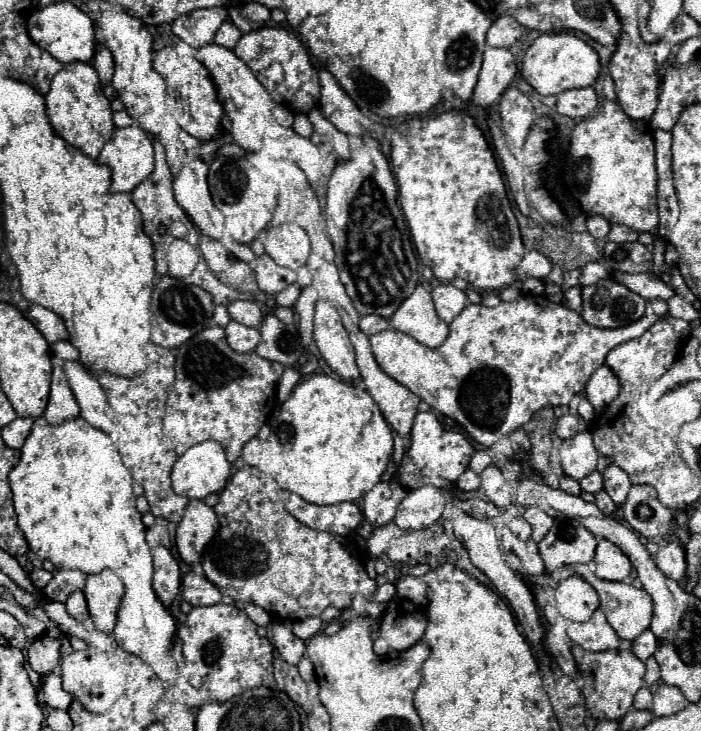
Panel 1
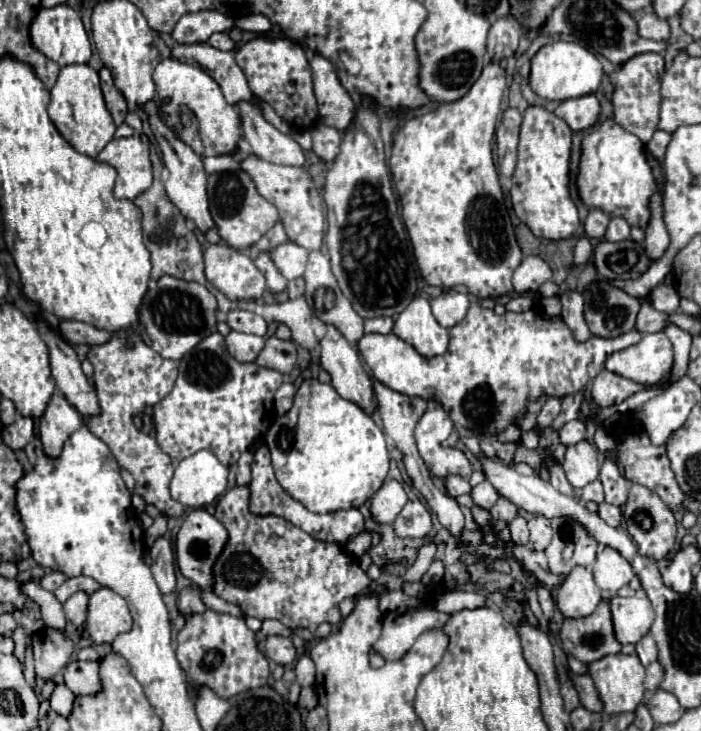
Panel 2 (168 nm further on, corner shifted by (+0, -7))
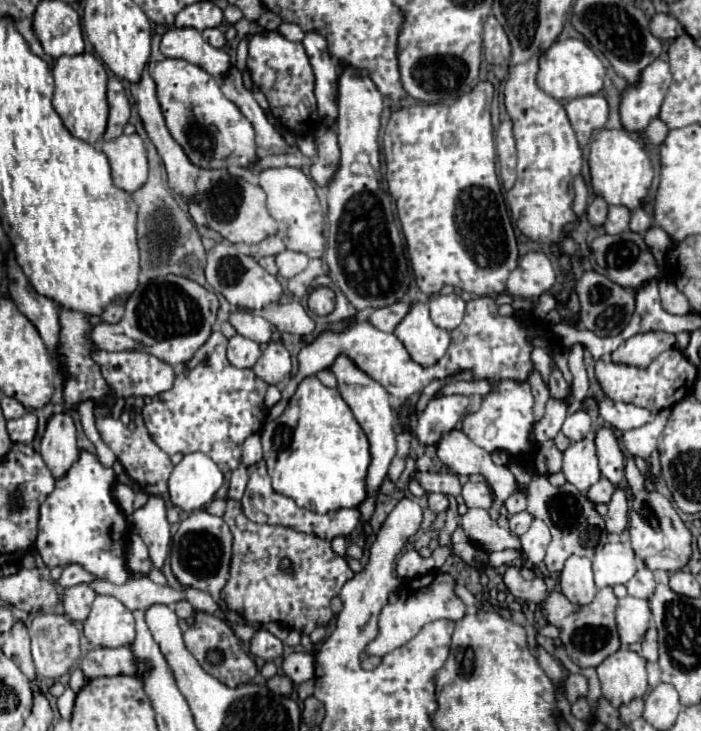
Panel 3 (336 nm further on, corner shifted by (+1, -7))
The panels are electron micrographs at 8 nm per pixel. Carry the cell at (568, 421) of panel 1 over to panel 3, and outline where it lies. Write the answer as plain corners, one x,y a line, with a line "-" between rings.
583,409
569,415
563,423
563,435
571,441
581,441
583,437
587,437
589,431
591,431
591,419

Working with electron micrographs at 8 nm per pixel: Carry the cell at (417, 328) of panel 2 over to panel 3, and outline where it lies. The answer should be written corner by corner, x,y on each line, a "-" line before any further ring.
413,301
403,321
395,327
395,335
401,339
411,359
423,367
437,363
449,347
449,331
437,327
429,317
429,307
421,301

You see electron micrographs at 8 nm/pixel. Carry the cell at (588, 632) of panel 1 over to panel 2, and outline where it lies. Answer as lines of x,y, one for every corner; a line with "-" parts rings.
604,597
594,613
588,617
564,619
560,629
560,641
566,653
574,655
586,665
610,653
618,653
622,645
614,637
610,597

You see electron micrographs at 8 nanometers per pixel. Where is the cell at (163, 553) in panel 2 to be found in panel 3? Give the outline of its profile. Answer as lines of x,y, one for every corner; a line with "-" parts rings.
151,495
147,505
137,509
127,519
131,529
149,547
149,559
157,569
163,567
169,555
169,545
171,545
171,533
169,533
169,523
165,519
165,513
167,513
165,501
161,497

